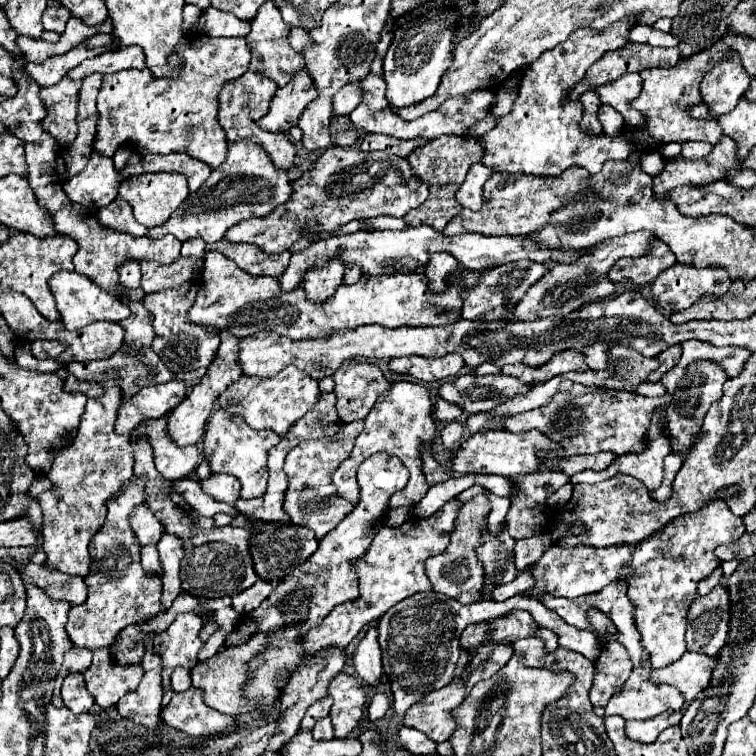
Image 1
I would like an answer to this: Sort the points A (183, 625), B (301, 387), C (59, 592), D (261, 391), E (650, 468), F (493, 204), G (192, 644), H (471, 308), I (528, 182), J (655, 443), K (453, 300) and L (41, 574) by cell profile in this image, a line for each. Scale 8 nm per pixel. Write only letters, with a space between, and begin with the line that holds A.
A G
B D
C L
E J
F I
H
K

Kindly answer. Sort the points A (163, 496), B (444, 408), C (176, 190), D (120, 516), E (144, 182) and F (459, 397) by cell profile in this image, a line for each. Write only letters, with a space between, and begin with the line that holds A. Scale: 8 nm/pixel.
A
B
C E
D
F

